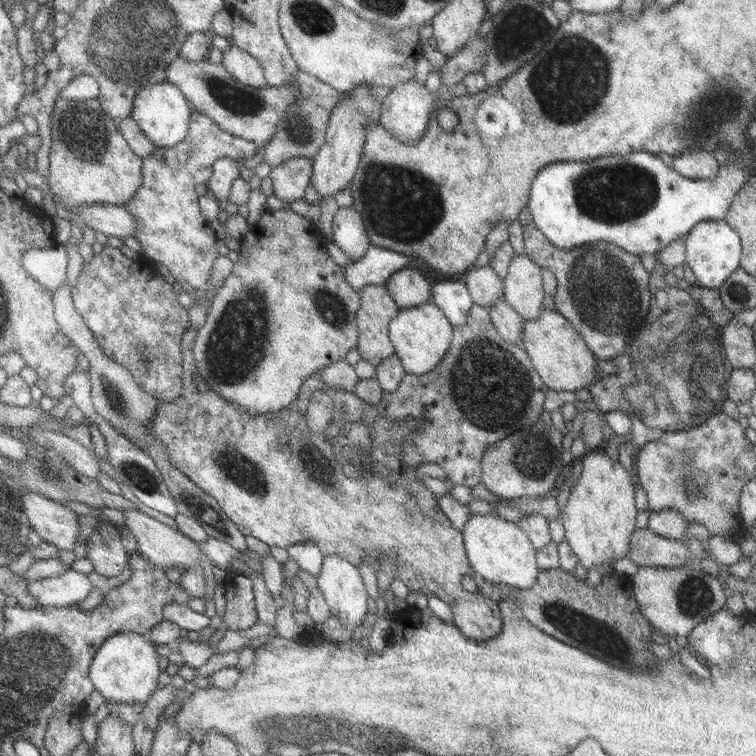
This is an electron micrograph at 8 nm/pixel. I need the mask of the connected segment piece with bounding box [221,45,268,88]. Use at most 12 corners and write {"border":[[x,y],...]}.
{"border":[[233,45],[221,63],[233,78],[258,88],[268,86],[259,59]]}

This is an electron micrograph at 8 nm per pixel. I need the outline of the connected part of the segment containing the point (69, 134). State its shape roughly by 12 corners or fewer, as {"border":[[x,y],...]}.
{"border":[[59,97],[48,184],[61,207],[124,206],[143,159],[97,99]]}

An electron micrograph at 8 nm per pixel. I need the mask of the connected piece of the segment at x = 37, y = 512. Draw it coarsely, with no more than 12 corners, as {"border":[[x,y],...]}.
{"border":[[29,490],[21,504],[42,541],[77,548],[81,522],[73,510]]}

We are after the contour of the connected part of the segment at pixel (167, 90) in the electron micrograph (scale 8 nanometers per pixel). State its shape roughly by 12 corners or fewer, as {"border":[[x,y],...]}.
{"border":[[165,81],[139,89],[131,114],[171,148],[190,132],[191,102]]}

